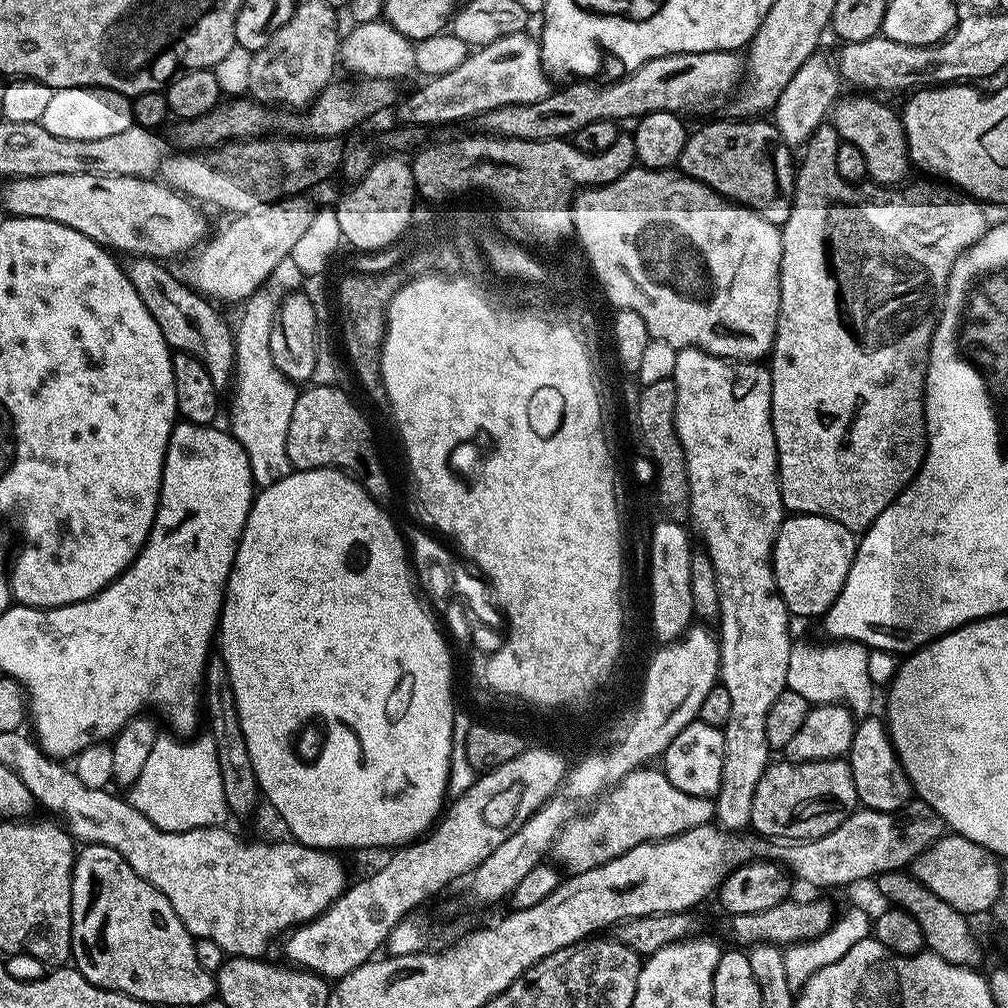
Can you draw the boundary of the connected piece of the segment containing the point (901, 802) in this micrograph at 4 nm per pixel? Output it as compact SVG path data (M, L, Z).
M864 718L859 721L854 730L854 742L850 742L850 750L846 757L852 777L856 799L861 805L879 812L896 812L905 808L913 799L912 783L898 758L888 736L888 726L883 719L872 720Z

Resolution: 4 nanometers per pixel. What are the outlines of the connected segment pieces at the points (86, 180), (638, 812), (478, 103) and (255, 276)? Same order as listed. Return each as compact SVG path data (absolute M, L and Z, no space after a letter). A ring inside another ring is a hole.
M50 174L42 178L9 179L5 184L8 184L4 188L4 208L8 211L5 213L62 222L62 226L86 234L86 238L113 253L125 252L128 258L149 256L164 262L167 256L183 257L209 235L201 209L189 197L155 178Z
M645 766L630 773L611 792L595 801L591 810L568 821L553 844L551 855L557 865L568 867L569 873L594 870L594 866L602 866L639 844L669 840L691 828L713 823L715 814L715 803L709 797L686 794L659 767Z
M522 31L510 34L506 38L498 38L498 42L490 42L485 48L473 51L466 58L466 62L450 70L450 74L425 79L421 88L414 89L405 100L403 97L399 101L398 109L400 108L400 116L404 119L401 121L412 126L417 126L416 124L452 124L455 120L468 120L471 116L479 117L498 106L529 104L546 98L550 91L550 85L548 85L550 77L544 71L539 39L535 35L528 35L527 31Z
M290 196L287 200L277 200L274 204L233 215L229 219L232 221L195 253L196 261L183 261L185 264L178 268L180 279L193 291L216 302L247 300L268 281L278 262L289 259L294 244L309 229L314 205L304 199L308 198Z

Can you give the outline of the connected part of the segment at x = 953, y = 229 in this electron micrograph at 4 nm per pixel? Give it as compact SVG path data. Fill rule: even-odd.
M825 122L814 130L814 134L808 140L808 143L803 145L802 152L804 152L804 157L801 160L799 157L798 160L790 218L786 218L786 222L780 228L780 237L782 238L780 301L778 302L776 333L774 334L774 342L772 343L772 351L770 353L770 361L772 360L772 364L770 363L772 374L772 429L774 430L774 442L776 443L776 469L778 470L780 493L782 494L782 502L784 503L785 509L789 513L802 516L825 516L834 522L842 522L842 526L846 526L851 532L862 534L874 522L874 518L878 518L878 514L882 514L882 510L886 510L886 506L890 506L890 502L894 502L900 497L901 492L912 483L916 473L924 465L924 454L928 451L928 427L924 421L924 383L926 382L926 374L928 373L930 342L932 341L932 335L940 318L940 309L944 303L944 295L948 291L950 270L954 266L954 262L965 250L970 246L974 246L984 237L985 232L990 227L990 219L988 220L987 214L984 213L985 205L981 201L965 194L963 191L957 190L955 187L945 186L940 182L932 182L936 184L905 183L903 186L885 186L875 182L852 184L846 178L842 178L842 174L838 174L838 146L841 142L841 138L837 134L836 129L832 127L831 123Z

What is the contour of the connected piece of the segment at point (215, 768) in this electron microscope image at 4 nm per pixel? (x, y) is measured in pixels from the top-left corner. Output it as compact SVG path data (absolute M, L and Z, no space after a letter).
M162 734L158 742L154 742L154 750L150 750L150 758L146 758L142 774L138 774L136 781L130 785L129 792L132 793L127 793L127 800L143 816L167 832L214 828L223 825L224 816L229 815L216 743L211 736L200 735L177 738L172 734Z

